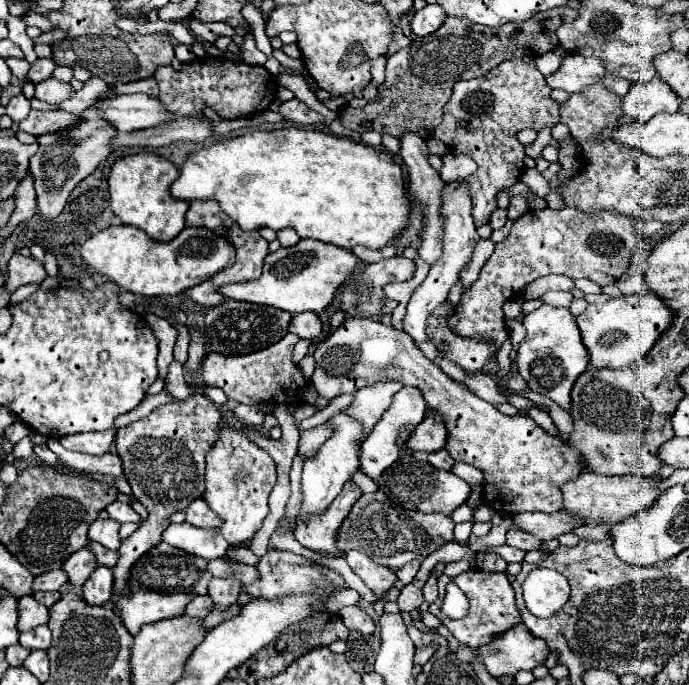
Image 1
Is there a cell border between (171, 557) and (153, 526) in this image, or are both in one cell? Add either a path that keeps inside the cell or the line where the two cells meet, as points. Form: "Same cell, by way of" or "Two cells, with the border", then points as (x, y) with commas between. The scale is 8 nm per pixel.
Two cells, with the border (118, 597), (130, 597), (129, 580), (133, 566), (141, 556), (144, 556), (151, 548), (158, 546), (162, 541)

